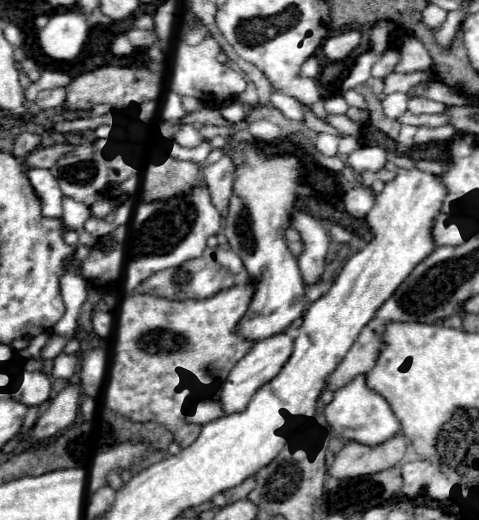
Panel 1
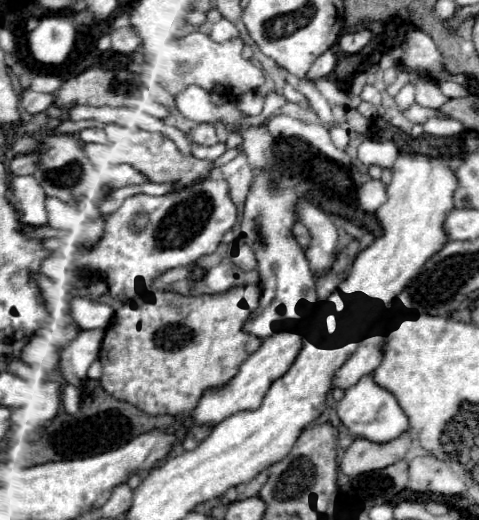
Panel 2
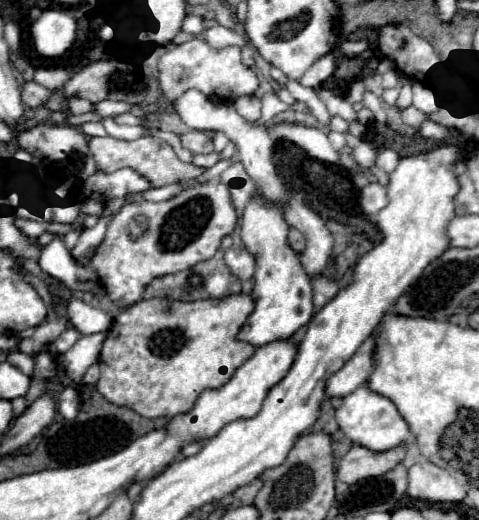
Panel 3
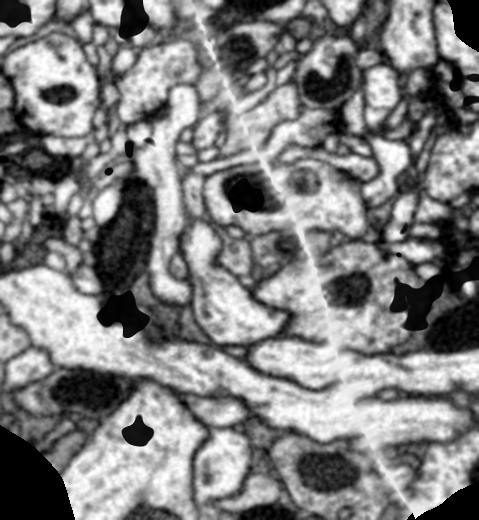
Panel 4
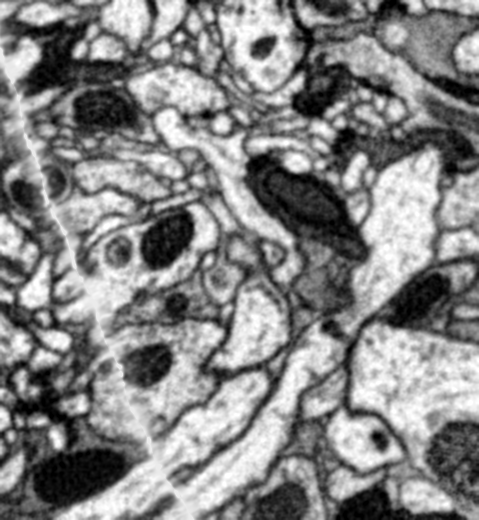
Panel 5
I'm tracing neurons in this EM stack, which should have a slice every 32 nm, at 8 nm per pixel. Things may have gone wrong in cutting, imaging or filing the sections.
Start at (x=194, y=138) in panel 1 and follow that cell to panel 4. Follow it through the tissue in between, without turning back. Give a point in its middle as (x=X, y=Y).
(x=206, y=130)

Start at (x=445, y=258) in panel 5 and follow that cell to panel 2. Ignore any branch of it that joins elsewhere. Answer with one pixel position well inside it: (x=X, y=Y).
(x=460, y=225)

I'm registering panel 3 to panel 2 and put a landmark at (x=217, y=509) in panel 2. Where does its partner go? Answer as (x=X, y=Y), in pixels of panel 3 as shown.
(x=215, y=515)

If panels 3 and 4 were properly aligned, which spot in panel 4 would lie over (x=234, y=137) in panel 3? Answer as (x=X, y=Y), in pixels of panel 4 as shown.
(x=169, y=151)

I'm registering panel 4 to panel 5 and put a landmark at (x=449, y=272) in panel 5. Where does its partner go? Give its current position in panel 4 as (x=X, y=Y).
(x=49, y=386)

